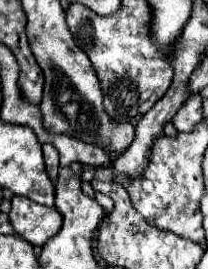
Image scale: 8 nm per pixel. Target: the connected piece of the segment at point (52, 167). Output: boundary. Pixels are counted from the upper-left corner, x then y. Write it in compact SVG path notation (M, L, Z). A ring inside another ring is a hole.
M43 144L43 156L45 156L47 172L55 180L57 172L59 172L59 154L57 154L57 148L53 144Z

